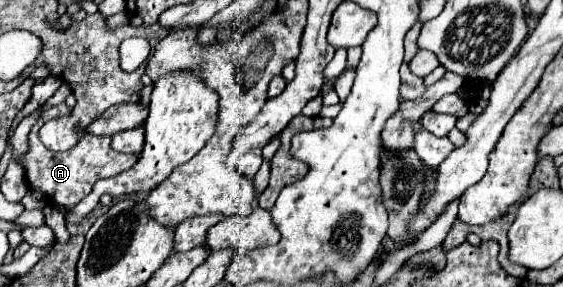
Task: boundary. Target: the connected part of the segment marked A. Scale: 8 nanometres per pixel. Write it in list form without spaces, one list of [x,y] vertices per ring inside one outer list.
[[[59,103],[55,107],[49,107],[45,111],[41,111],[39,119],[35,121],[31,133],[29,133],[29,153],[25,155],[23,159],[23,167],[25,167],[25,173],[27,173],[27,181],[33,189],[41,189],[47,197],[49,203],[55,203],[55,205],[61,205],[65,209],[73,209],[83,197],[87,197],[93,189],[93,185],[99,181],[99,179],[107,179],[107,177],[113,177],[113,175],[119,175],[121,171],[127,171],[129,167],[135,165],[137,157],[135,155],[123,155],[123,153],[117,153],[111,149],[111,137],[103,135],[103,137],[97,137],[97,135],[91,135],[91,133],[85,133],[85,137],[81,137],[79,145],[65,151],[65,153],[55,153],[55,151],[49,151],[45,149],[45,145],[41,143],[39,139],[39,129],[45,121],[49,119],[55,119],[55,117],[63,117],[63,115],[69,115],[71,109],[65,105],[65,103]]]

